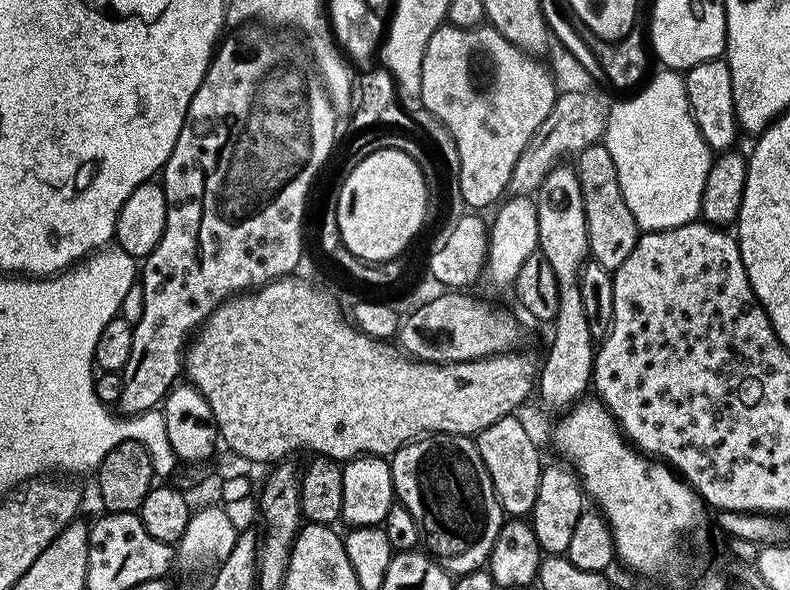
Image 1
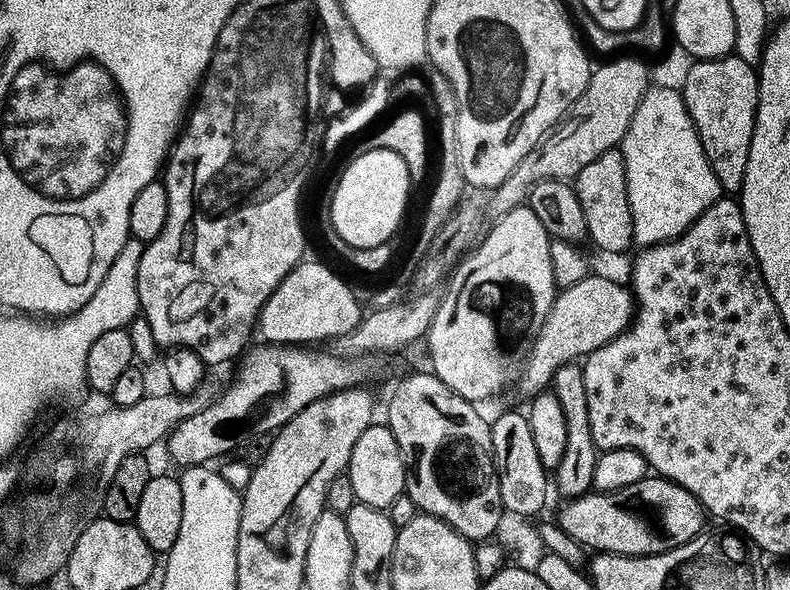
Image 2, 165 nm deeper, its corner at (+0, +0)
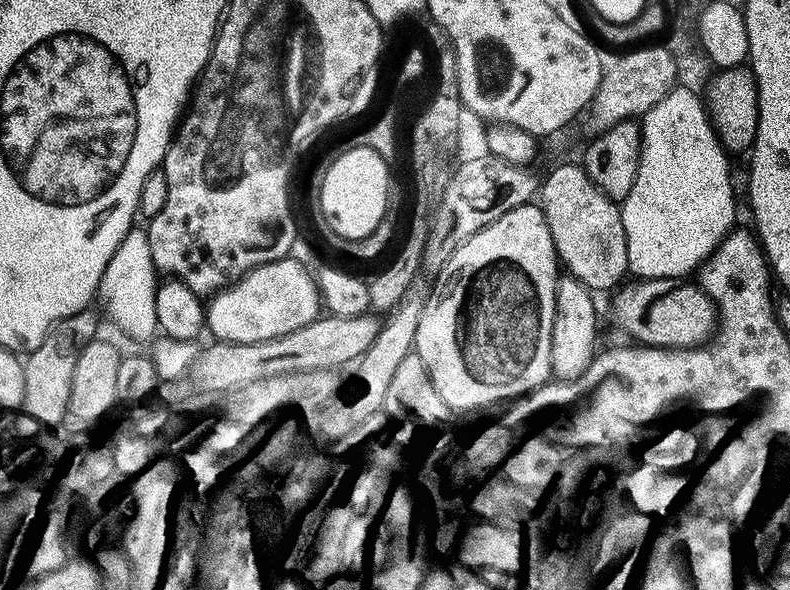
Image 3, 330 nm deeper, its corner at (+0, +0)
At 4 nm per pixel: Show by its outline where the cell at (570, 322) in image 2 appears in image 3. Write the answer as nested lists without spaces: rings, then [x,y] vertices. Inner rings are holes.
[[[640,278],[632,282],[636,284],[625,283],[612,300],[613,322],[625,328],[636,339],[633,341],[649,348],[695,348],[697,344],[705,343],[718,328],[716,306],[700,289],[699,283],[692,281],[691,284],[690,281],[688,278]]]

